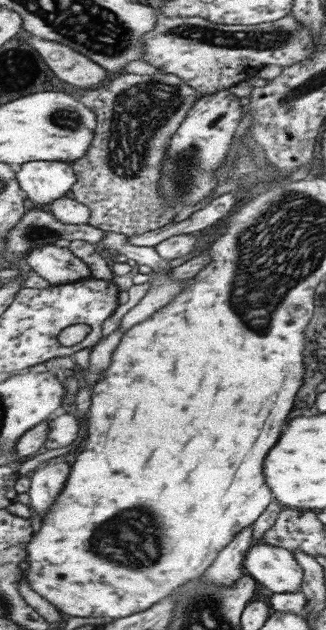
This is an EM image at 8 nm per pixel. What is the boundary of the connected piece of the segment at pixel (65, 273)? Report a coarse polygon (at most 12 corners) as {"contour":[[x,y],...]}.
{"contour":[[53,244],[26,260],[51,285],[91,277],[71,250]]}

